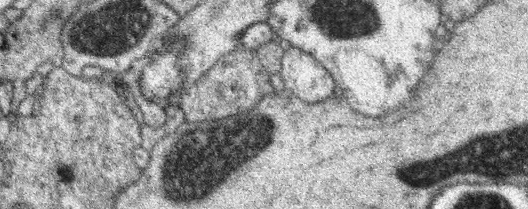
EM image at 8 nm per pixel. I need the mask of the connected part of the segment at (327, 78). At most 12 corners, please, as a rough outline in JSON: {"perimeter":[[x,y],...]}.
{"perimeter":[[284,52],[280,75],[297,101],[331,97],[333,76],[311,54]]}

